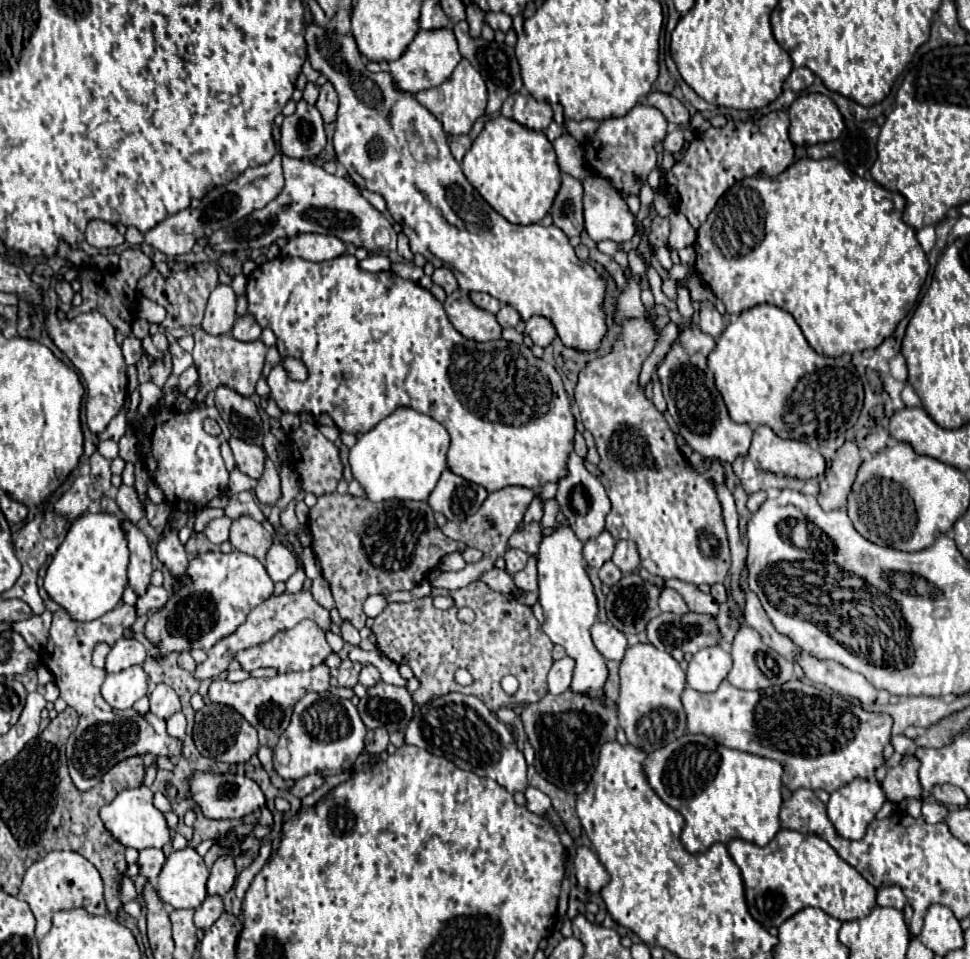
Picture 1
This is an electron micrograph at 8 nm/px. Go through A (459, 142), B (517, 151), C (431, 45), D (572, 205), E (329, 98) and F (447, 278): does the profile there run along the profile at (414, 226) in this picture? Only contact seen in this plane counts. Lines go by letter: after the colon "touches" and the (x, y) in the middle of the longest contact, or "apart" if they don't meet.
A: touches (451, 151)
B: touches (489, 204)
C: touches (399, 90)
D: touches (561, 230)
E: touches (337, 98)
F: touches (446, 266)

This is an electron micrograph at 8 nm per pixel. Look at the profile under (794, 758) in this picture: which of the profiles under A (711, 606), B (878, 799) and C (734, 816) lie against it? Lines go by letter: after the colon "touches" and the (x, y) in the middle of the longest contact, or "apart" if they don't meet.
A: apart
B: touches (851, 781)
C: touches (744, 751)

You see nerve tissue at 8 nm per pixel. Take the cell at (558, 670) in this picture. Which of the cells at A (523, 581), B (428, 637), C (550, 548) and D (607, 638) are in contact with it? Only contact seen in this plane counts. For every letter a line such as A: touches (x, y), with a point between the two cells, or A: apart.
A: apart
B: touches (546, 677)
C: touches (572, 670)
D: apart

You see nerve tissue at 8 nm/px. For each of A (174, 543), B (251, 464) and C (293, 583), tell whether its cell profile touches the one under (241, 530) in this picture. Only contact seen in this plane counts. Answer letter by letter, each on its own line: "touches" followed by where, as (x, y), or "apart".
A: apart
B: apart
C: apart

